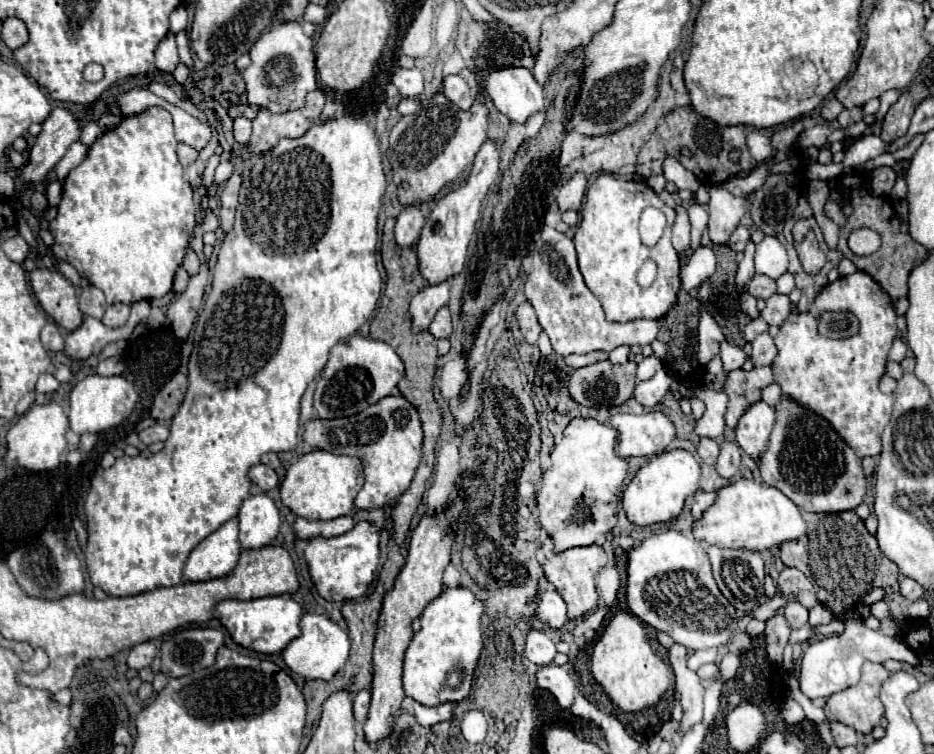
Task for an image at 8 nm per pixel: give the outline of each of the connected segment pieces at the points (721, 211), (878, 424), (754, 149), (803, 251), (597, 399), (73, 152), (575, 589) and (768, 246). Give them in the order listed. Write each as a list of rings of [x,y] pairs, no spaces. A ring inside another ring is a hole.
[[[722,186],[710,188],[710,222],[708,222],[708,234],[714,244],[726,244],[734,228],[738,226],[742,214],[744,214],[744,202],[746,198],[732,196]]]
[[[856,270],[854,274],[840,276],[838,280],[830,282],[820,296],[816,296],[814,304],[806,314],[792,312],[790,318],[780,326],[780,332],[776,336],[776,348],[778,356],[772,362],[774,380],[780,384],[782,394],[788,392],[788,396],[796,396],[800,404],[808,404],[812,412],[820,412],[834,428],[844,436],[846,444],[856,452],[856,456],[876,458],[882,448],[882,430],[888,424],[894,408],[894,394],[882,394],[878,390],[878,382],[886,370],[886,356],[888,350],[896,338],[896,312],[890,302],[890,296],[880,288],[878,282],[872,280],[870,274],[864,270]],[[822,312],[850,312],[858,318],[858,334],[850,338],[824,338],[818,332],[818,322]]]
[[[752,128],[746,136],[746,144],[748,144],[748,150],[750,154],[756,158],[756,160],[768,160],[772,158],[772,146],[770,146],[770,138],[764,136],[760,130]]]
[[[806,234],[802,242],[794,242],[794,248],[798,250],[798,256],[806,274],[818,274],[822,270],[826,256],[820,250],[814,234]]]
[[[608,360],[574,370],[568,382],[570,396],[588,408],[620,406],[632,398],[634,386],[636,362],[614,366]]]
[[[76,142],[76,144],[72,144],[70,148],[68,148],[68,152],[64,154],[64,158],[56,164],[56,176],[58,176],[58,180],[60,182],[64,182],[64,178],[68,176],[68,172],[72,170],[72,168],[76,168],[78,164],[82,164],[84,162],[84,158],[86,158],[86,154],[88,154],[88,146],[84,146],[84,144],[80,144],[80,142]]]
[[[546,538],[546,542],[542,544],[542,550],[546,554],[544,574],[556,586],[556,590],[560,592],[560,596],[568,604],[568,618],[574,620],[574,618],[584,616],[588,610],[594,610],[596,608],[596,600],[598,600],[596,574],[606,564],[606,552],[604,552],[604,548],[598,546],[598,544],[592,544],[592,546],[568,548],[564,552],[554,552],[552,538]]]
[[[764,236],[764,240],[756,244],[754,264],[756,264],[756,272],[766,274],[766,276],[776,280],[788,268],[786,248],[778,242],[776,236]]]

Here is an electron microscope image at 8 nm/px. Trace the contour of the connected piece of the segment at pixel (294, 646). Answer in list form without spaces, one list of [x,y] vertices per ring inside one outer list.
[[[304,614],[300,620],[300,630],[302,634],[294,638],[282,652],[286,666],[304,678],[330,680],[344,666],[348,658],[348,650],[350,650],[348,632],[322,614]]]

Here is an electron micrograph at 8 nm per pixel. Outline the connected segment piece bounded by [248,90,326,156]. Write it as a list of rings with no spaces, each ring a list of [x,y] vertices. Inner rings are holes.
[[[322,90],[310,92],[306,98],[306,106],[300,110],[284,112],[284,114],[272,114],[268,110],[260,110],[254,118],[252,138],[248,142],[248,150],[252,154],[266,154],[270,152],[280,138],[300,138],[304,136],[312,126],[316,126],[318,116],[324,108],[326,96]]]

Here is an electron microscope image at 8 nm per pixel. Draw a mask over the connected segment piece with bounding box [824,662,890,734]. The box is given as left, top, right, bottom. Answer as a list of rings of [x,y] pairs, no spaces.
[[[868,662],[864,664],[862,668],[862,678],[858,684],[838,692],[838,694],[832,694],[826,702],[826,718],[830,722],[842,722],[846,726],[852,726],[856,732],[862,732],[862,734],[870,734],[874,726],[880,724],[880,718],[884,716],[884,706],[882,706],[882,700],[880,700],[880,688],[884,684],[884,680],[888,680],[890,672],[882,666],[882,664],[874,664],[874,662]]]

